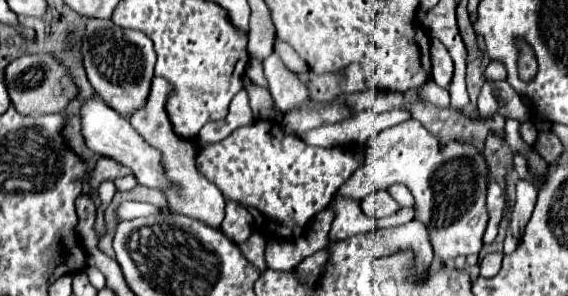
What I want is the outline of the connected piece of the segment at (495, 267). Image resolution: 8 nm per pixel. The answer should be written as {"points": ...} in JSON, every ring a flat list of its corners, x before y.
{"points":[[490,253,480,261,480,275,482,277,494,277,500,271,500,263,502,263,502,253]]}

